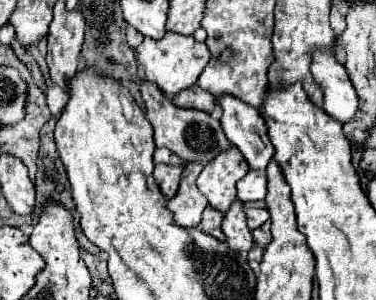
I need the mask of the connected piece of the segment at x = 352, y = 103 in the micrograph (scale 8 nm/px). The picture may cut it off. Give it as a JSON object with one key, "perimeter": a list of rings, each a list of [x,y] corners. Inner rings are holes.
{"perimeter":[[[315,49],[311,53],[311,75],[323,91],[323,111],[339,123],[347,123],[357,111],[357,95],[335,53]]]}

